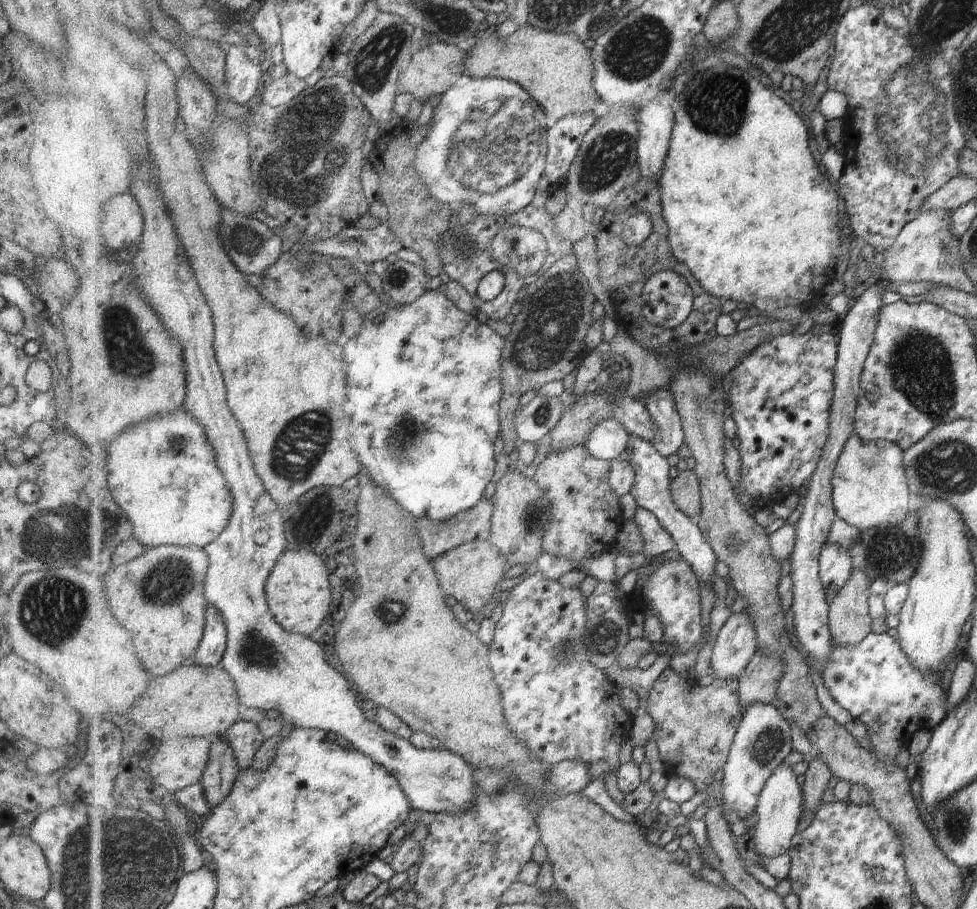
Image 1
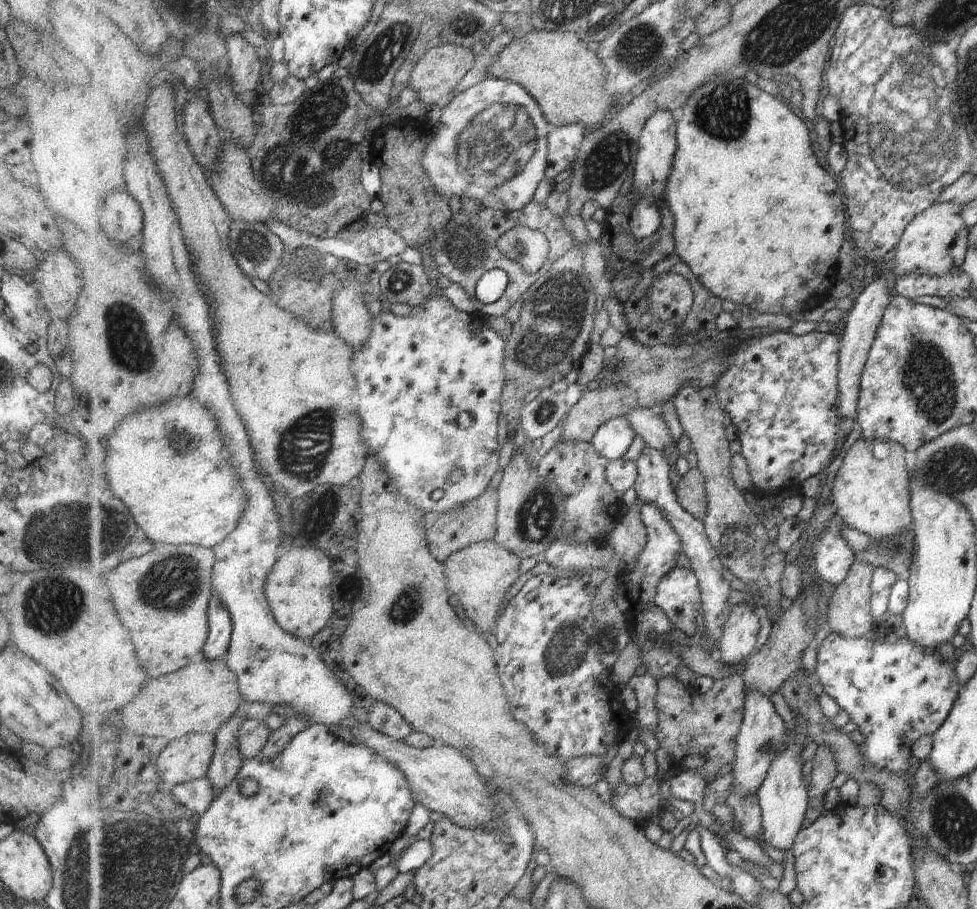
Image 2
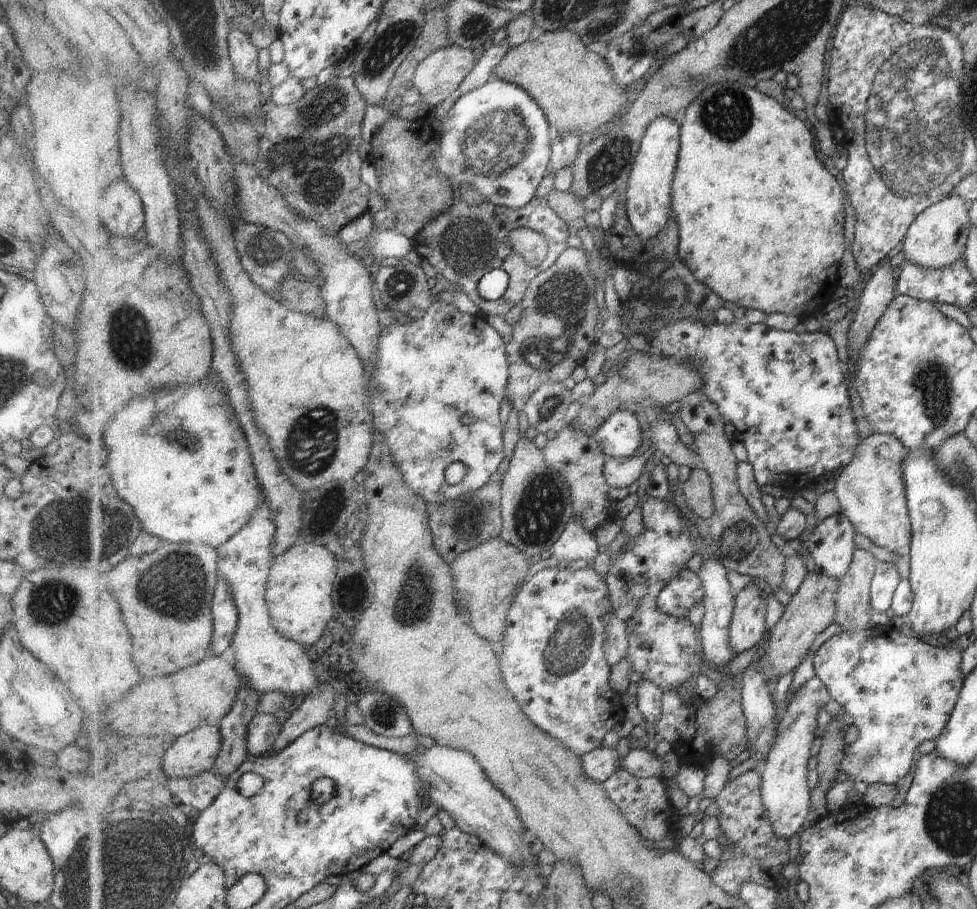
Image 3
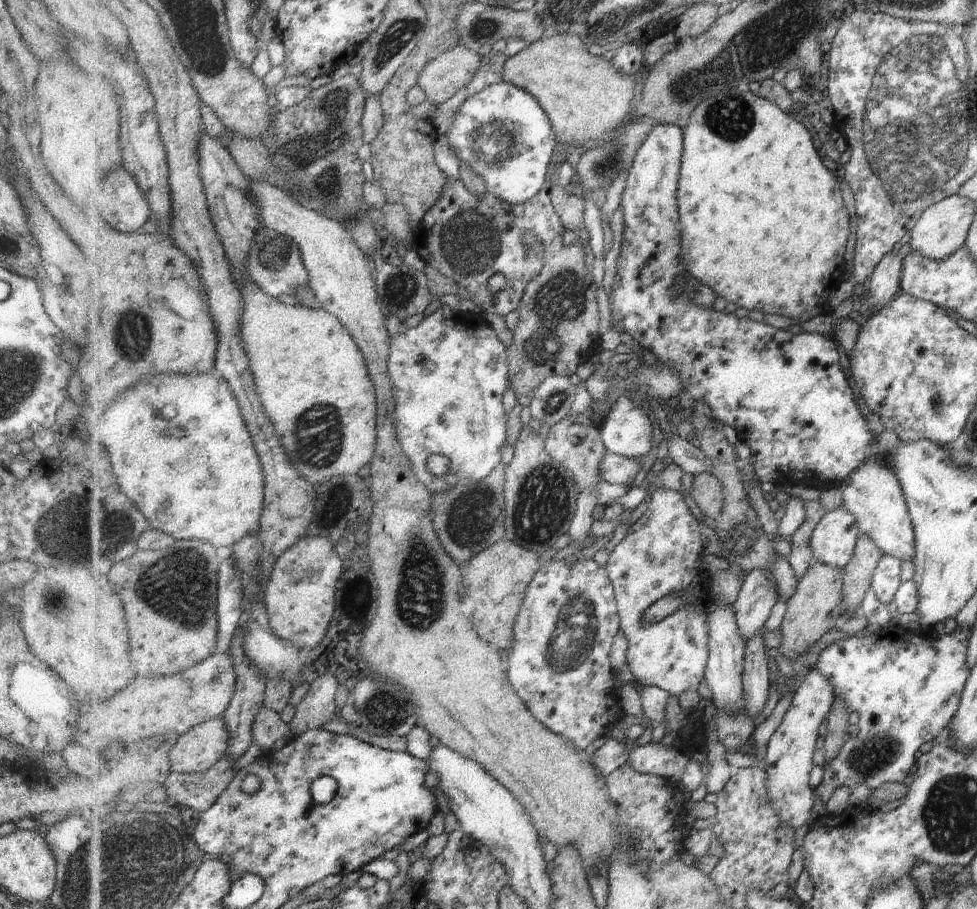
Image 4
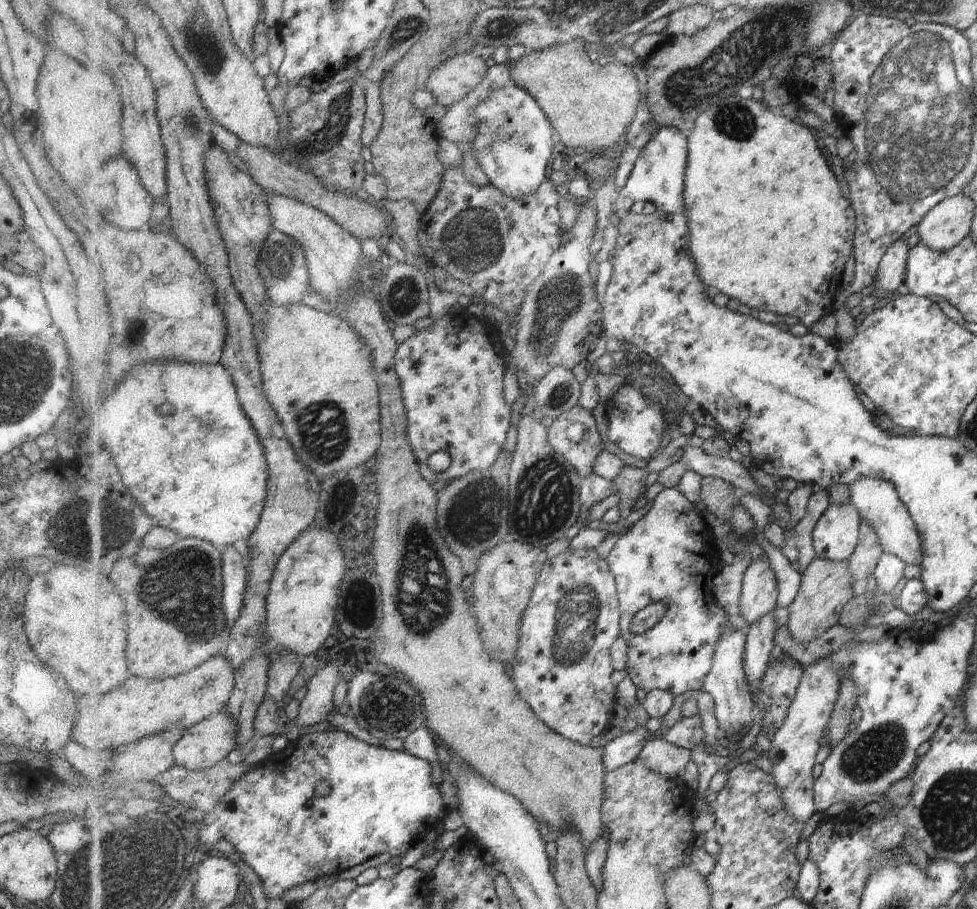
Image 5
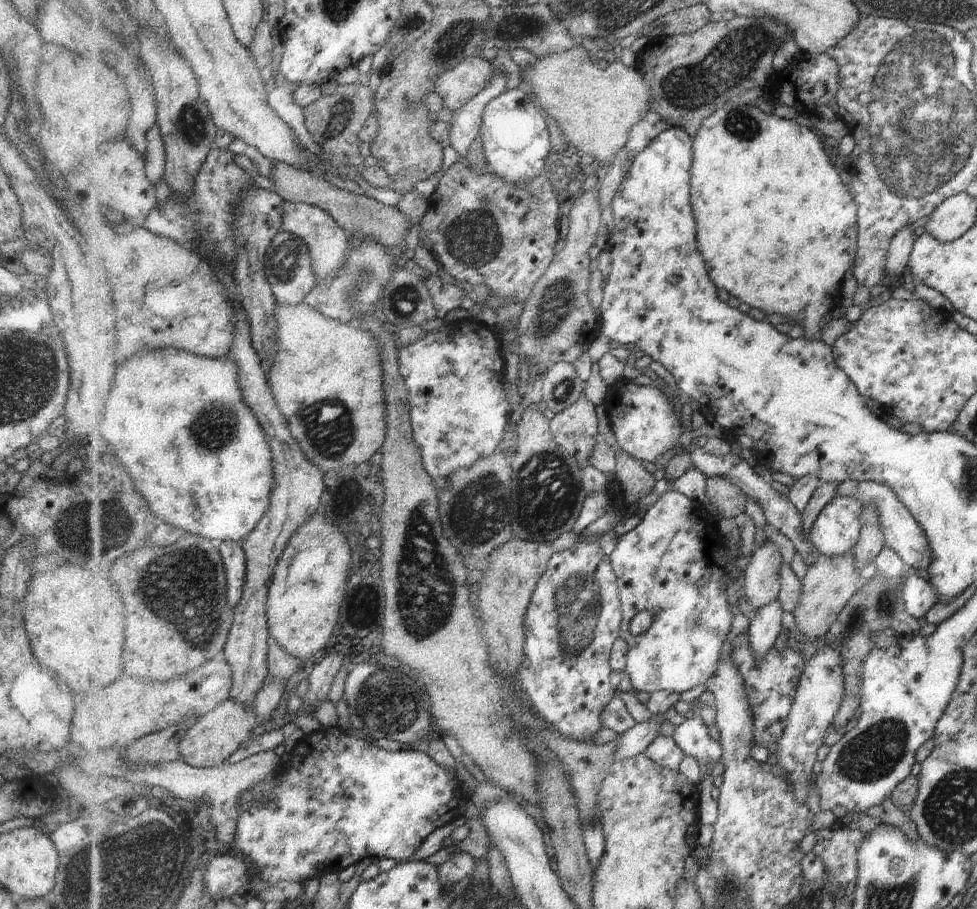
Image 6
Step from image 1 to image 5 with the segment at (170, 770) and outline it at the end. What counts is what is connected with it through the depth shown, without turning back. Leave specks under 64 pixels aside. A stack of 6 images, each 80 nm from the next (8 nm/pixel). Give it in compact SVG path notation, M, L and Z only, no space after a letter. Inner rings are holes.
M228 710L219 712L185 730L184 736L174 749L175 765L187 770L207 770L220 764L235 748L237 748L237 724L229 716Z

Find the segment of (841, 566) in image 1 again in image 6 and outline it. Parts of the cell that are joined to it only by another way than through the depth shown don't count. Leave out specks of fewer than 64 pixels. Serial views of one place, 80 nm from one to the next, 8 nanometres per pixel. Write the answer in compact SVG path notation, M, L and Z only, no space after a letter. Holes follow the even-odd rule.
M836 496L817 517L810 540L822 555L843 556L860 541L863 504L856 496Z

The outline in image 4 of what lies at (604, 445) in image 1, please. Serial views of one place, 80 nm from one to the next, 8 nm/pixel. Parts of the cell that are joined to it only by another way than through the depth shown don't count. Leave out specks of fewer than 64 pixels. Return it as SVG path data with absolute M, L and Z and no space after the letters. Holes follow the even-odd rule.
M623 394L623 398L615 404L615 408L604 418L601 423L601 438L604 440L608 452L626 458L642 458L655 444L655 424L649 418L647 407L635 406L630 396Z

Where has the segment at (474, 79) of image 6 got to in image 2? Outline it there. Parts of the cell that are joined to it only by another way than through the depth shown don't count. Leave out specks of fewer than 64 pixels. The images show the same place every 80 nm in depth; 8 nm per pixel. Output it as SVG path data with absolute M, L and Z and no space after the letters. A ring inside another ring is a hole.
M442 43L430 49L411 70L409 88L415 90L418 99L429 107L431 105L443 105L455 92L457 84L475 67L476 49L464 48L463 46Z

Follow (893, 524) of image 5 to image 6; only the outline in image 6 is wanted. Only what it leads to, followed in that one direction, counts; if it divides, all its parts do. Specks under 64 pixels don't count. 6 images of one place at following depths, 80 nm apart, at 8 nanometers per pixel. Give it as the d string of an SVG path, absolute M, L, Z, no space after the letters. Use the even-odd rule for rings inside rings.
M858 481L857 490L856 498L862 502L863 506L875 505L877 507L884 544L899 556L910 571L928 568L933 556L931 548L928 546L927 535L891 488L877 481Z

